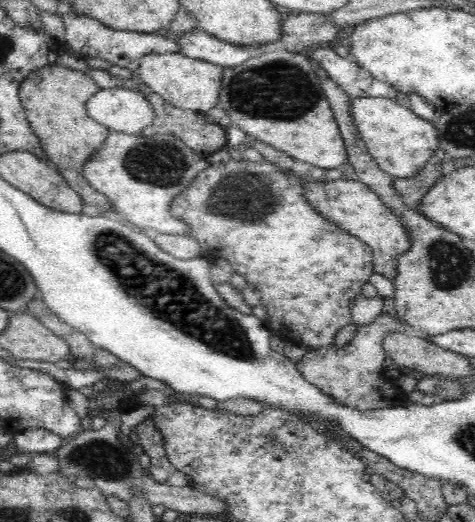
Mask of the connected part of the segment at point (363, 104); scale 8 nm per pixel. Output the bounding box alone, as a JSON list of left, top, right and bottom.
[352,97,441,179]

